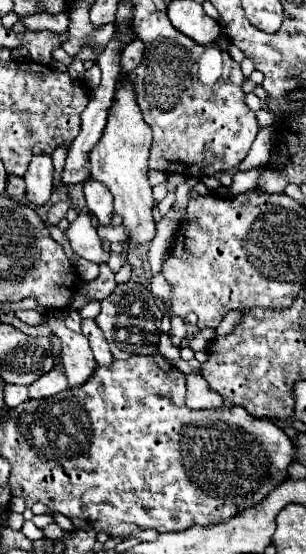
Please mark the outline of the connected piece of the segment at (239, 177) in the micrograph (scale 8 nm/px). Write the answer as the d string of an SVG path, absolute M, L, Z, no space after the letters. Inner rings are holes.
M260 167L258 169L252 169L248 173L234 173L232 185L230 187L220 187L220 193L222 195L238 195L238 193L244 193L244 191L254 189L256 179L258 179L258 173L260 173Z

